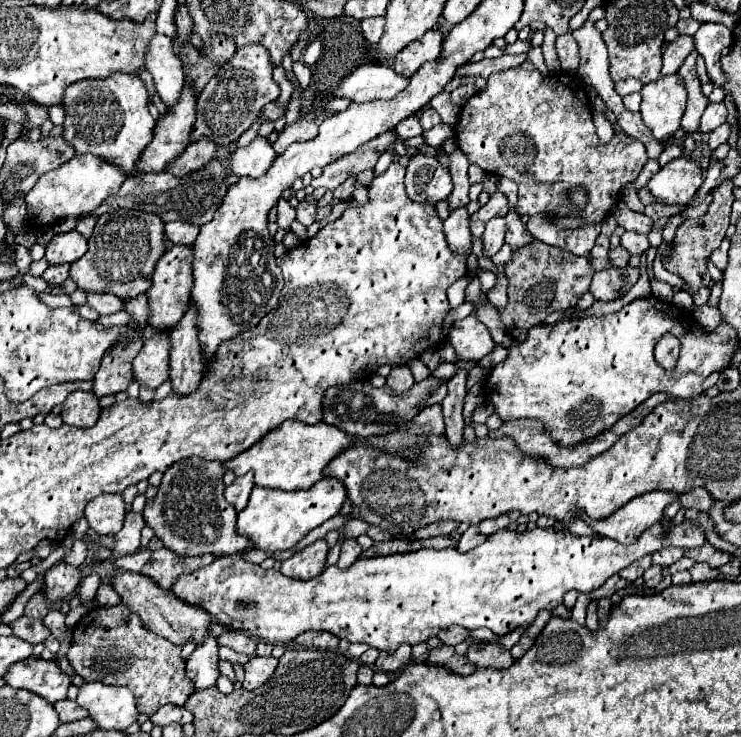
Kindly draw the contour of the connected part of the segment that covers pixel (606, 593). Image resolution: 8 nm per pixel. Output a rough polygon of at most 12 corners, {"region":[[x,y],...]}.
{"region":[[610,577],[592,593],[594,601],[610,597],[614,591],[628,585],[622,577]]}

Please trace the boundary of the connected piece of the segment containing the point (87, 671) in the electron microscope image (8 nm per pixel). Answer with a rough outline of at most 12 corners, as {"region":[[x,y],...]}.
{"region":[[96,605],[66,655],[84,681],[128,687],[138,711],[194,693],[180,645],[126,605]]}

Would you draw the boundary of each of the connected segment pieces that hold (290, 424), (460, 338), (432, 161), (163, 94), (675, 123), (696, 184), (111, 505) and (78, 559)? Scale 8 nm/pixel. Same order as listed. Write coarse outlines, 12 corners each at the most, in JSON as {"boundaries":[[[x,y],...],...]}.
{"boundaries":[[[292,419],[226,461],[236,477],[310,489],[360,437]],[[476,315],[448,335],[458,359],[484,359],[496,347]],[[416,155],[406,167],[412,201],[438,203],[452,179],[436,157]],[[154,35],[146,69],[170,111],[180,99],[184,73],[172,41]],[[674,75],[642,87],[640,115],[658,141],[670,139],[686,109]],[[682,155],[648,183],[664,203],[688,205],[702,167]],[[98,495],[86,505],[86,521],[98,535],[122,529],[120,495]],[[74,540],[68,557],[62,561],[79,567],[85,561],[86,544],[82,540]]]}

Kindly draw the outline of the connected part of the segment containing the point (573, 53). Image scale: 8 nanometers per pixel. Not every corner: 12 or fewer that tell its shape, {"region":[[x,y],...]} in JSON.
{"region":[[570,33],[556,39],[562,69],[576,73],[580,53]]}

